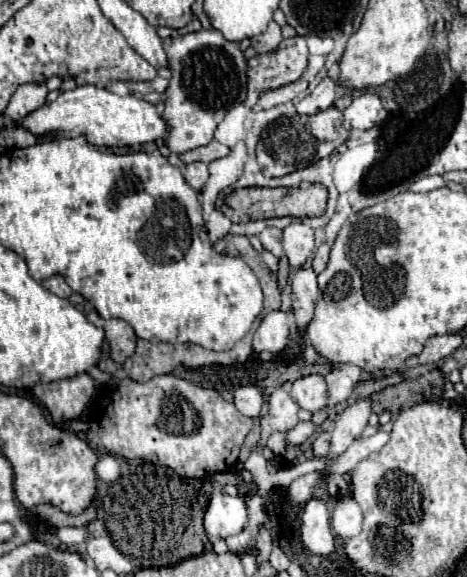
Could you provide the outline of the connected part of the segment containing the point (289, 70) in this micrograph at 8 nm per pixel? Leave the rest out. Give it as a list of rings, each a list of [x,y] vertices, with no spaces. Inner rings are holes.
[[[302,37],[284,39],[276,51],[248,59],[248,95],[244,105],[252,107],[264,89],[296,81],[306,69],[306,59],[308,47]]]

